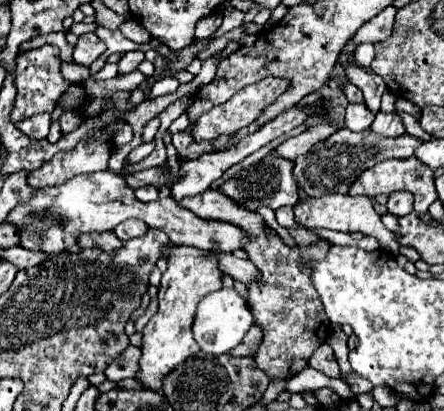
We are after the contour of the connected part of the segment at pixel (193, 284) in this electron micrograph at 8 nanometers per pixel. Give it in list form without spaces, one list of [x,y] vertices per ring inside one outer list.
[[[174,246],[170,250],[168,270],[162,274],[162,284],[158,290],[158,312],[142,330],[144,342],[142,342],[138,382],[142,382],[146,388],[160,390],[162,376],[168,374],[176,364],[184,362],[186,358],[190,358],[200,350],[192,334],[192,324],[198,302],[206,294],[222,288],[224,272],[220,272],[216,256],[218,252],[208,252],[194,246]]]

